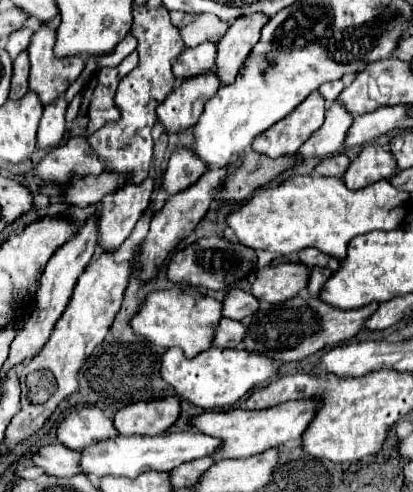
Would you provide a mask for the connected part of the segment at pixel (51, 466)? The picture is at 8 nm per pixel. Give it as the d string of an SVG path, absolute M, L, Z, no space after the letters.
M50 444L50 446L44 446L34 456L34 464L40 466L50 476L74 476L74 474L82 472L82 470L78 470L80 456L82 454L76 450L70 450L60 444Z

